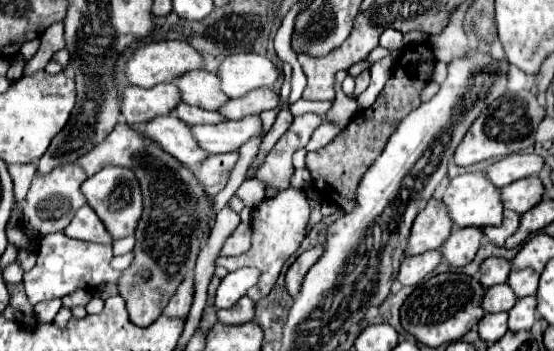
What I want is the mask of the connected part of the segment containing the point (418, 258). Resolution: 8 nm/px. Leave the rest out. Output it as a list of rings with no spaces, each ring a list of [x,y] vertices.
[[[427,251],[421,255],[413,255],[413,257],[405,257],[397,275],[397,281],[401,281],[403,285],[417,285],[427,273],[431,273],[439,263],[441,263],[441,253],[435,251]]]

